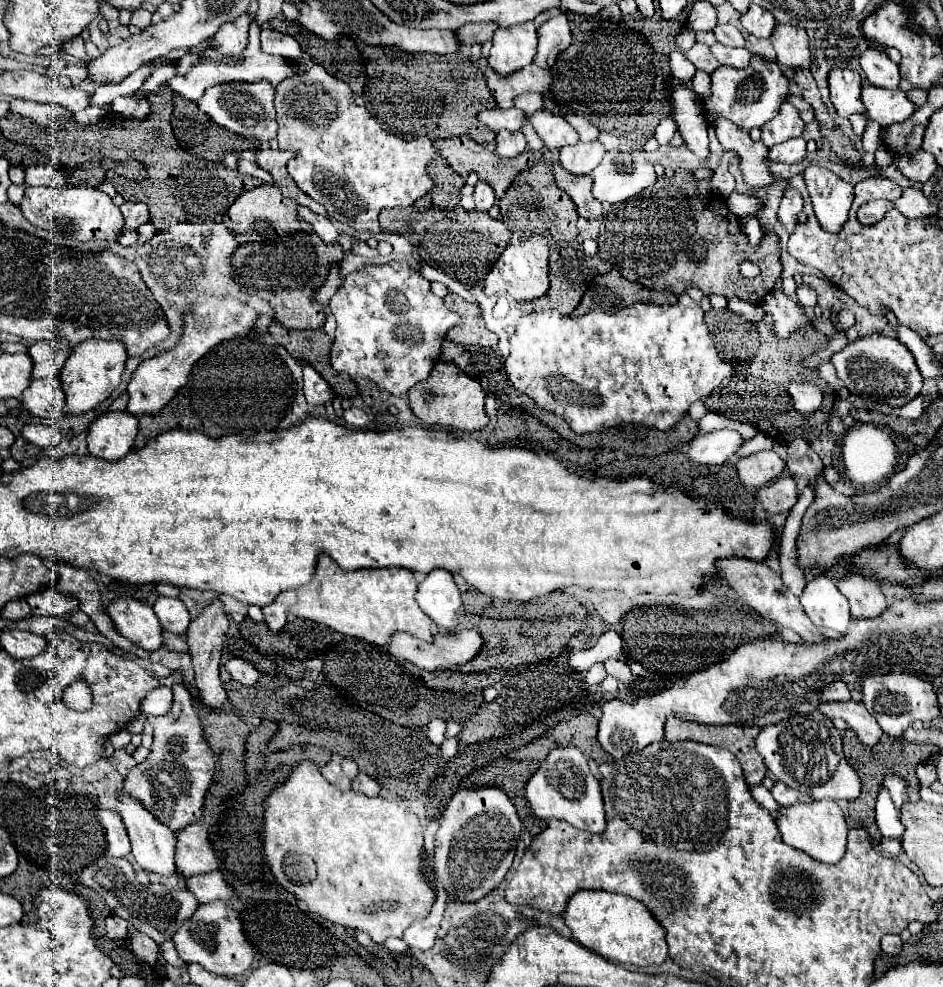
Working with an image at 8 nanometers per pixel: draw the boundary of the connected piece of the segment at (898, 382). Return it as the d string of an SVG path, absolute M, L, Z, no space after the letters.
M878 334L854 340L844 346L842 352L832 354L830 362L834 364L838 378L846 384L850 394L862 396L864 400L888 404L888 406L904 406L914 400L922 390L922 376L916 368L912 354L894 338L884 338Z

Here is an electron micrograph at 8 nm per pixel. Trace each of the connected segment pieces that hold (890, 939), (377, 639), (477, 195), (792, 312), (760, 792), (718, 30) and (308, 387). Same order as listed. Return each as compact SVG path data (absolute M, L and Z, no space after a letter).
M886 934L882 938L882 952L884 954L898 954L902 950L902 940L898 934Z
M320 554L312 582L298 588L298 602L290 612L376 646L384 646L394 632L410 632L420 640L432 642L432 622L416 604L416 588L418 582L406 568L342 570L326 554Z
M478 182L474 188L474 200L476 200L476 210L478 212L488 212L496 204L494 190L486 182Z
M770 292L766 300L760 302L760 306L774 318L774 332L778 336L788 336L806 322L806 314L782 292Z
M760 784L760 786L754 786L750 792L752 792L754 800L756 800L760 806L764 806L766 810L770 810L770 812L776 812L776 810L778 810L778 804L776 804L776 800L772 798L770 790L764 788L762 784Z
M718 24L714 28L714 36L724 46L744 46L744 42L746 42L742 32L736 26L730 26L730 24L724 24L724 26Z
M304 366L304 396L312 406L324 406L334 398L328 382L310 366Z

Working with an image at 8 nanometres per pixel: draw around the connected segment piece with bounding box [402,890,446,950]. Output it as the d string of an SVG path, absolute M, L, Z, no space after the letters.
M440 890L438 898L430 910L430 914L424 920L414 922L402 936L402 940L410 946L410 948L418 948L418 950L430 950L434 946L436 940L436 932L440 930L440 920L444 914L444 906L446 906L446 892Z

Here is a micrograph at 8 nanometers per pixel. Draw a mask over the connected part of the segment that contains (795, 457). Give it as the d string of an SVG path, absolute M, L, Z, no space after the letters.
M796 438L788 444L788 470L794 478L808 478L812 484L818 484L820 474L824 472L824 464L816 452L810 450L808 442Z

